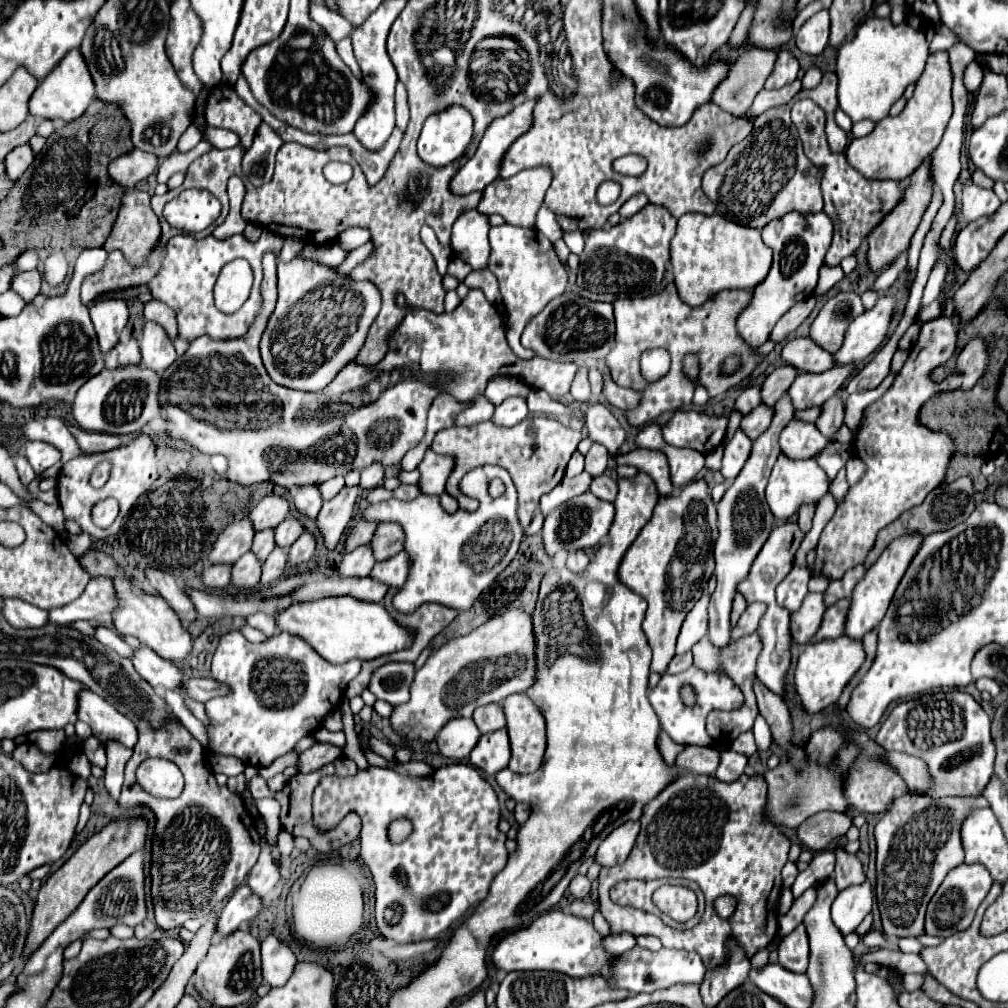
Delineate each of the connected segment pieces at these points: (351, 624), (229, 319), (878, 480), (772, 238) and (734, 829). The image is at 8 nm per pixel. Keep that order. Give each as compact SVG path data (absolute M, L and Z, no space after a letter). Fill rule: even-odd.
M333 596L311 602L297 602L277 616L281 632L291 632L307 640L331 664L345 664L351 658L375 660L413 644L415 632L395 622L383 604L365 602L353 596Z
M263 230L261 238L257 242L247 242L241 234L231 236L227 240L215 240L213 236L207 236L203 240L197 240L193 236L173 236L167 244L167 256L163 262L163 268L159 274L149 282L151 294L169 304L177 312L177 322L179 322L179 336L185 340L195 340L203 334L209 334L211 338L237 338L247 332L251 322L255 320L259 306L261 306L261 296L259 296L259 284L263 278L261 270L261 256L265 252L279 254L283 248L285 238L273 230ZM237 258L245 258L251 268L253 268L253 288L247 301L233 314L223 314L221 310L215 308L213 304L213 286L217 282L217 276L221 268Z
M947 316L935 318L931 322L925 322L921 326L919 338L913 344L913 350L909 352L907 362L903 364L903 368L899 370L899 374L895 376L891 388L873 404L869 404L863 412L863 424L861 430L857 434L857 446L853 442L853 452L855 456L859 456L865 462L865 474L861 476L861 480L857 484L853 484L849 488L849 492L845 494L845 500L839 502L837 512L833 514L833 518L827 522L821 538L819 538L819 546L817 546L817 556L815 556L815 564L809 568L811 576L825 576L829 580L839 580L849 568L855 568L857 564L861 564L867 556L867 552L873 548L875 544L875 536L881 528L889 526L891 522L895 522L905 510L921 504L925 500L925 496L935 490L937 486L943 484L945 478L945 470L953 458L953 450L955 444L953 440L943 434L943 432L929 432L929 428L921 426L917 422L917 414L923 404L936 392L955 390L955 388L971 388L971 384L975 384L981 374L985 372L987 366L987 346L983 340L971 340L958 355L957 366L955 370L945 378L941 383L936 383L931 379L931 373L935 368L944 364L956 352L957 332L953 328L953 320Z
M823 210L815 214L789 212L779 220L771 220L761 232L763 232L763 242L773 250L773 264L767 278L755 288L751 304L737 318L737 330L741 338L753 348L767 342L777 320L789 308L793 308L797 302L813 294L819 278L819 268L823 266L825 252L829 250L833 238L833 220Z
M681 774L677 776L665 790L653 798L649 804L643 808L641 816L641 832L637 836L637 844L633 846L629 858L613 868L601 868L599 874L599 900L600 911L611 924L611 932L631 932L633 936L649 934L657 936L661 940L664 948L676 950L695 950L701 954L703 964L707 970L715 970L729 960L729 948L727 940L735 940L745 948L745 954L753 958L761 948L769 946L775 938L775 928L777 924L777 900L781 894L781 868L787 862L789 854L789 838L777 830L771 824L763 824L761 820L761 810L765 804L765 794L767 794L767 784L763 776L739 776L735 782L721 782L715 776L695 776L695 774ZM629 878L641 878L641 880L655 880L655 878L687 878L695 880L699 888L705 894L705 914L699 920L697 926L687 928L687 930L677 930L665 926L655 914L649 914L645 910L629 908L629 906L617 906L609 900L609 888L621 880ZM731 894L737 898L737 910L729 920L723 920L717 916L713 902L717 896Z

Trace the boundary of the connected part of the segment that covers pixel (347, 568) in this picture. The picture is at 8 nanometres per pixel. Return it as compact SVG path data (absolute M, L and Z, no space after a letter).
M369 544L355 548L351 554L345 554L341 564L337 566L337 576L339 578L363 578L369 576L371 568L375 564L375 558L371 554Z

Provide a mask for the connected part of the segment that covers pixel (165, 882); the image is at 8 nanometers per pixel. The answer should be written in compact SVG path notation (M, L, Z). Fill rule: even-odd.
M137 720L139 730L139 742L135 744L133 756L125 766L125 784L123 792L117 800L121 808L149 808L155 816L155 830L151 838L151 900L155 910L155 924L159 930L173 930L183 926L189 918L203 918L213 908L217 908L235 888L239 888L249 870L255 866L261 846L257 832L253 828L253 818L249 816L243 798L229 788L221 788L215 782L215 776L205 768L205 750L203 746L187 732L181 724L165 724L159 730L151 730L145 720ZM149 756L165 756L167 760L175 762L179 770L185 776L185 790L175 800L161 800L147 794L135 780L135 770L139 762L143 762Z

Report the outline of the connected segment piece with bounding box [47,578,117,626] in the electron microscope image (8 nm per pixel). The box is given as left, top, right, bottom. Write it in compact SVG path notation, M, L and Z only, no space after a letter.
M97 578L89 580L85 592L73 600L71 604L65 604L61 608L49 610L49 622L59 626L71 626L77 620L93 620L99 614L113 612L117 606L113 582L109 578Z

